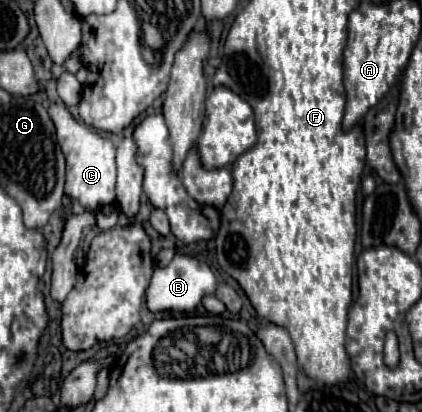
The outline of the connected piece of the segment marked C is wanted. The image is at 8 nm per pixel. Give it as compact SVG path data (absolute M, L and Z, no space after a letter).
M52 103L48 113L56 125L56 137L66 157L66 195L76 199L86 209L100 209L116 201L116 163L114 163L114 145L96 129L78 123L64 105Z

